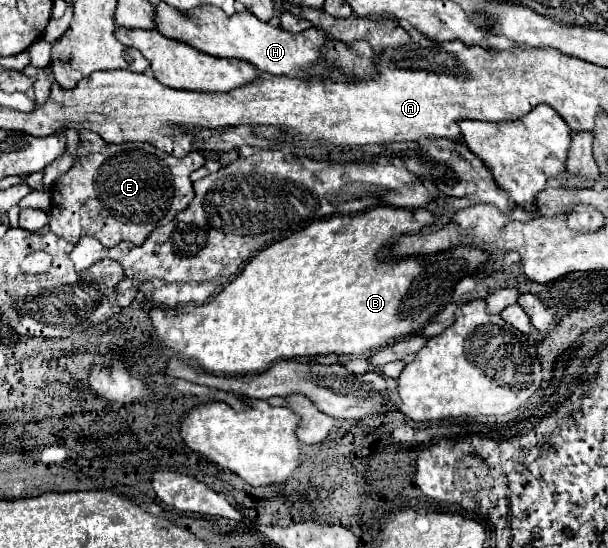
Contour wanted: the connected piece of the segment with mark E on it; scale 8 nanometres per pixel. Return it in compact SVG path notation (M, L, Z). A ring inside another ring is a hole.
M94 131L80 133L80 161L60 177L60 181L52 187L52 209L50 209L50 231L68 243L76 243L84 235L96 237L102 245L112 247L120 241L144 241L160 223L172 221L180 211L184 211L194 199L194 189L190 181L190 173L204 165L204 155L198 151L188 153L178 159L156 149L152 143L122 143L112 145L104 143L100 135Z

